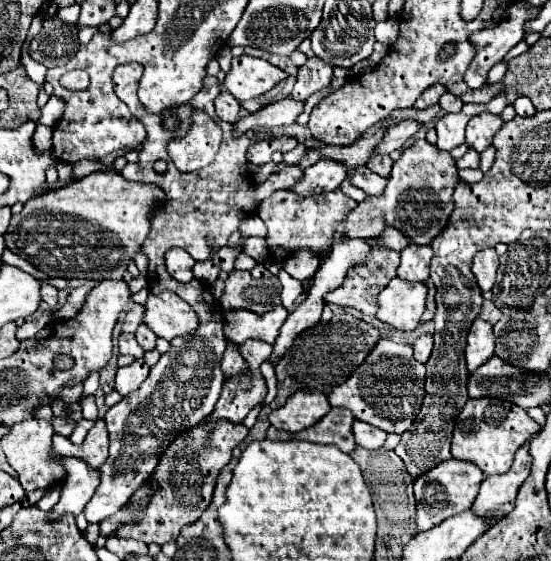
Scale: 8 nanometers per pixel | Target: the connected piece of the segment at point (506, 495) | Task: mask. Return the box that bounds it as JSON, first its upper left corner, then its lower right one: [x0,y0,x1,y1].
[471,442,531,526]

